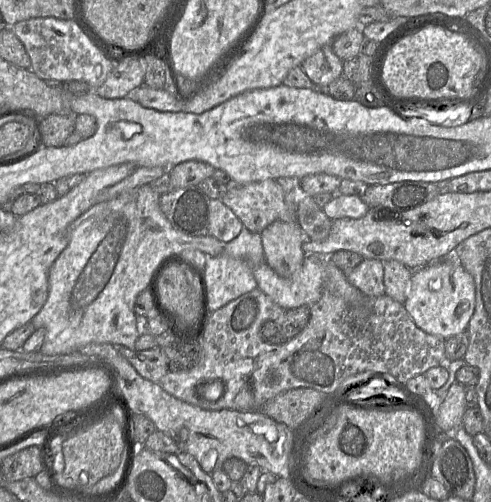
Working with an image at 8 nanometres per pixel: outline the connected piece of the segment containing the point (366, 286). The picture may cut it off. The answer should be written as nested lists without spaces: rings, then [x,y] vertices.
[[[363,259],[347,276],[347,280],[363,294],[377,298],[385,294],[383,261]]]

